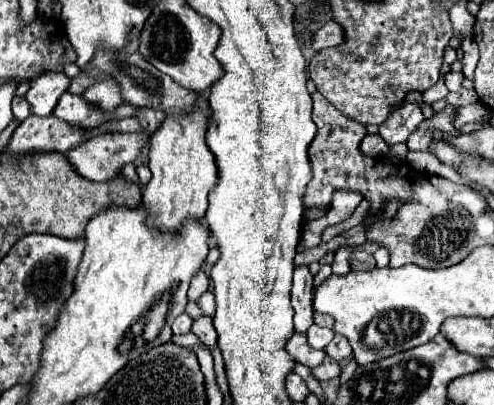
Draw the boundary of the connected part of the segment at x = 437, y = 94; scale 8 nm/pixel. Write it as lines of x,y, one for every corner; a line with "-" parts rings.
441,75
435,85
422,93
423,101
431,106
434,102
445,98
448,93
449,91
444,84
444,76

